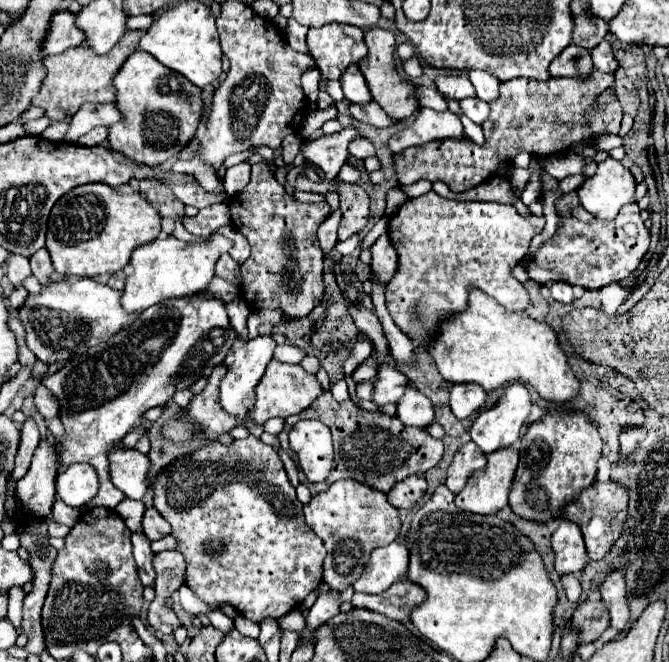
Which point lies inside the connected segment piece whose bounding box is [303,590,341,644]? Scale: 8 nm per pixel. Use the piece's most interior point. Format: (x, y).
(327, 605)

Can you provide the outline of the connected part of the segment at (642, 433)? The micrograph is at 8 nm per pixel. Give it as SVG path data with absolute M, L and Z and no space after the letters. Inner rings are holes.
M627 426L623 428L621 436L619 436L619 462L625 462L629 456L633 456L633 452L639 448L639 442L643 442L647 436L647 430L641 426Z

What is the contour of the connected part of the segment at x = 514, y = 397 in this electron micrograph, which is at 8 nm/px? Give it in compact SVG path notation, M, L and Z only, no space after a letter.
M511 384L503 398L487 412L481 412L471 426L471 440L485 452L493 454L509 448L519 440L531 408L529 390L523 384Z

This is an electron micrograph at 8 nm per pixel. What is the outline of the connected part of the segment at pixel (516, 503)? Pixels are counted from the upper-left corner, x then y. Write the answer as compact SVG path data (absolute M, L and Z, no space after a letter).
M545 416L539 422L531 424L521 440L521 464L517 468L517 480L513 482L513 492L509 494L509 508L527 520L549 522L563 516L563 508L577 500L577 496L589 488L595 480L595 464L601 458L603 440L595 426L591 426L583 416Z

